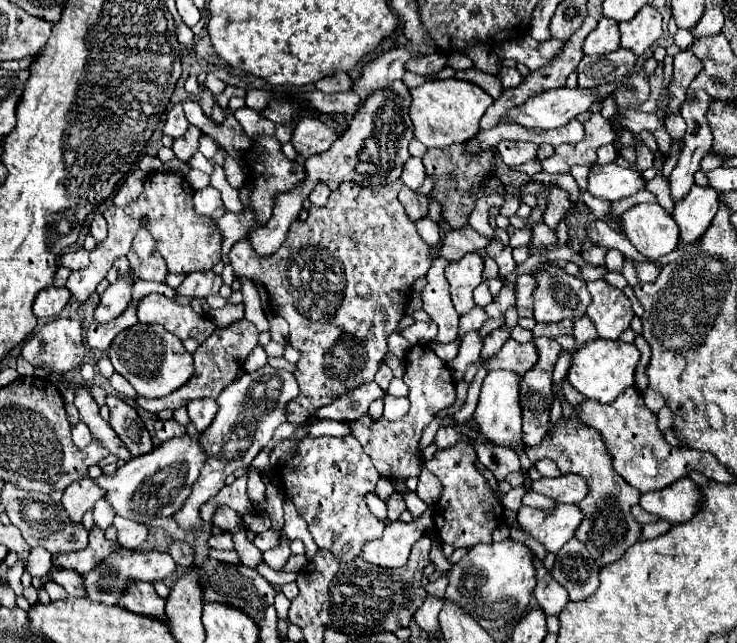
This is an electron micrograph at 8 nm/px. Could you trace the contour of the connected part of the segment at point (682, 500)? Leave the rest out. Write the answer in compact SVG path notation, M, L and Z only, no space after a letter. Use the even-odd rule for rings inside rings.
M689 477L675 481L667 489L645 493L641 495L639 501L639 505L645 511L661 519L669 519L673 525L689 521L695 513L699 513L701 503L703 503L703 495Z

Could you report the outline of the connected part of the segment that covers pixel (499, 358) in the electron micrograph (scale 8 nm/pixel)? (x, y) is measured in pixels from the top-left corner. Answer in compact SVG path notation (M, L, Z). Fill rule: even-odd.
M507 339L507 343L501 347L501 351L493 359L489 359L485 363L485 367L487 367L487 371L507 369L517 375L523 375L529 369L533 369L537 359L539 359L539 353L537 353L533 341L517 343L513 339Z

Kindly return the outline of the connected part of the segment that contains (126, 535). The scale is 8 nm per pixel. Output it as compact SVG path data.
M115 515L113 519L113 527L119 533L119 545L127 547L127 549L139 549L141 543L147 537L147 527L129 519L123 519L119 515Z

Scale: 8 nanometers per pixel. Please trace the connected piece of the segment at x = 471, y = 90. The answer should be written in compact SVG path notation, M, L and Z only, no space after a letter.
M443 79L423 83L411 91L409 117L413 121L415 139L425 147L449 147L453 143L465 143L479 133L479 121L487 107L493 103L491 95L479 89L475 83L459 79Z

